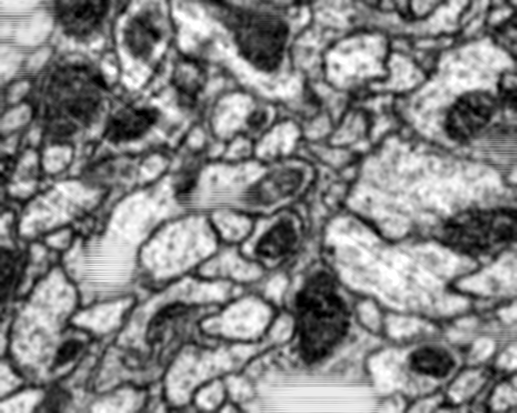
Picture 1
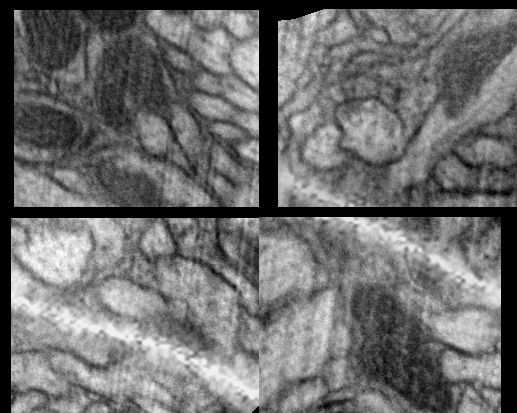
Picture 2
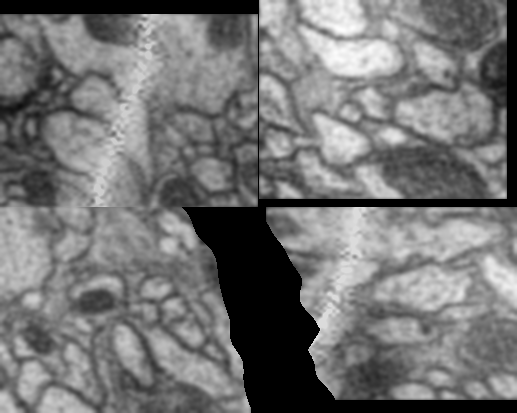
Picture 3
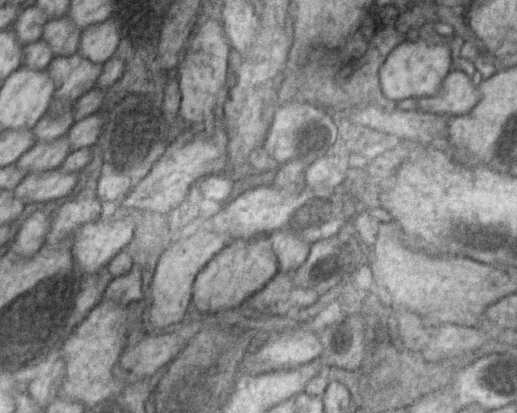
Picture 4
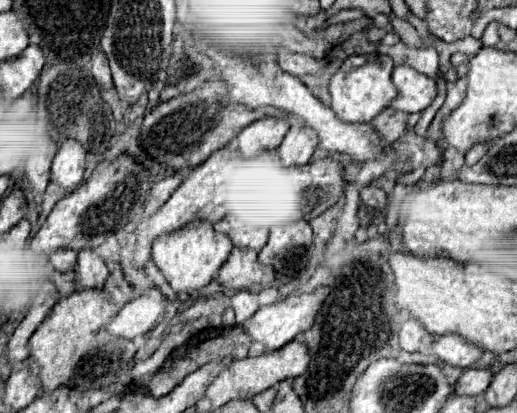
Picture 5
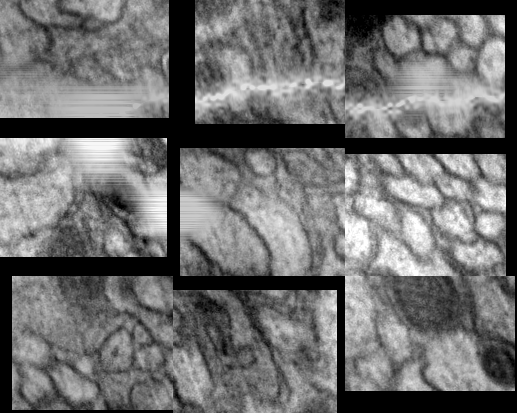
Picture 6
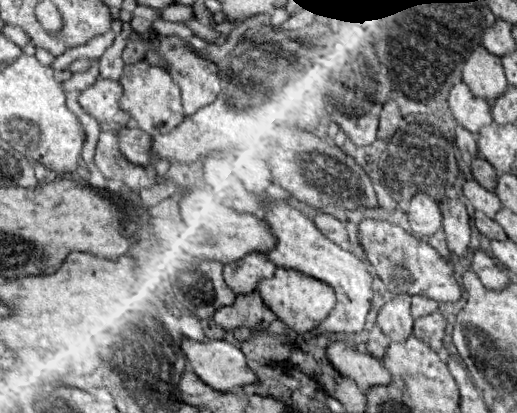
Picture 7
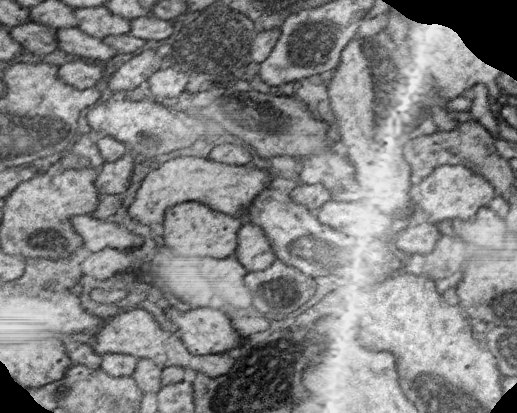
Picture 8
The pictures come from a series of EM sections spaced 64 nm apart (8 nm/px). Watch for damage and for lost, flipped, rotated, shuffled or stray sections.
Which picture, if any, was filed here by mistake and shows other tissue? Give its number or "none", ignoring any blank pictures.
none

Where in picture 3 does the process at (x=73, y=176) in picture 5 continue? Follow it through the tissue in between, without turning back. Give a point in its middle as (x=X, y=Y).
(x=280, y=142)

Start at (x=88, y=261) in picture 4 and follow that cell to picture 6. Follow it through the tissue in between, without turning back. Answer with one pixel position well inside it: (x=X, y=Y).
(x=350, y=232)

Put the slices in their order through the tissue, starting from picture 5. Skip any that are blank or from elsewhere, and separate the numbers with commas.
5, 2, 7, 8, 1, 6, 4, 3

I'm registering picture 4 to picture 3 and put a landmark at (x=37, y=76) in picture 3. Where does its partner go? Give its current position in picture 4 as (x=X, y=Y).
(x=489, y=49)

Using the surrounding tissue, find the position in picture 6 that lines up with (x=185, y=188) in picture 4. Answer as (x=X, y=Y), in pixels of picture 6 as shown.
(x=290, y=166)

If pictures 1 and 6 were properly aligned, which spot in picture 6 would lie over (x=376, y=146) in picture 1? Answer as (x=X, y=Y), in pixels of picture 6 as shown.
(x=57, y=79)

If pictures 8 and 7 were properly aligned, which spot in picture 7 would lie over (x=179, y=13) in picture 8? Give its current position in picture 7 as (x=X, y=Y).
(x=468, y=164)

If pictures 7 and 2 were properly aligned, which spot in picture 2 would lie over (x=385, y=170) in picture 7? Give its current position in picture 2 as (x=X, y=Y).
(x=106, y=107)

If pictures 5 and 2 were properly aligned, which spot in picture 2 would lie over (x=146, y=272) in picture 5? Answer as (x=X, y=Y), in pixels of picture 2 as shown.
(x=102, y=254)

